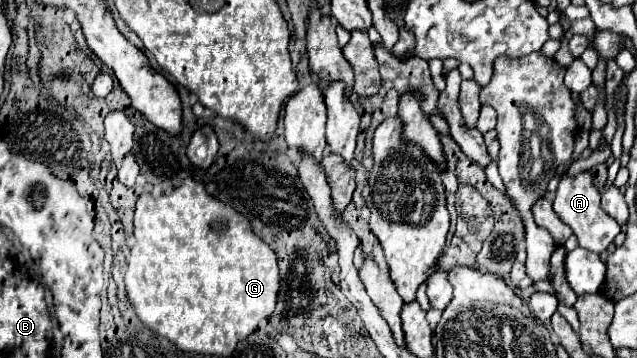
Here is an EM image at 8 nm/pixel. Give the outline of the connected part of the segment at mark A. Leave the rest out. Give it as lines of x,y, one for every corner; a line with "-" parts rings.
589,170
579,172
577,176
561,176
557,196
553,200
553,210
565,224
571,226
573,234
579,238
579,246
585,250
593,250
597,254
607,250
613,238
621,232
621,226
613,218
609,218
607,212
601,208
601,192
593,186
593,176

